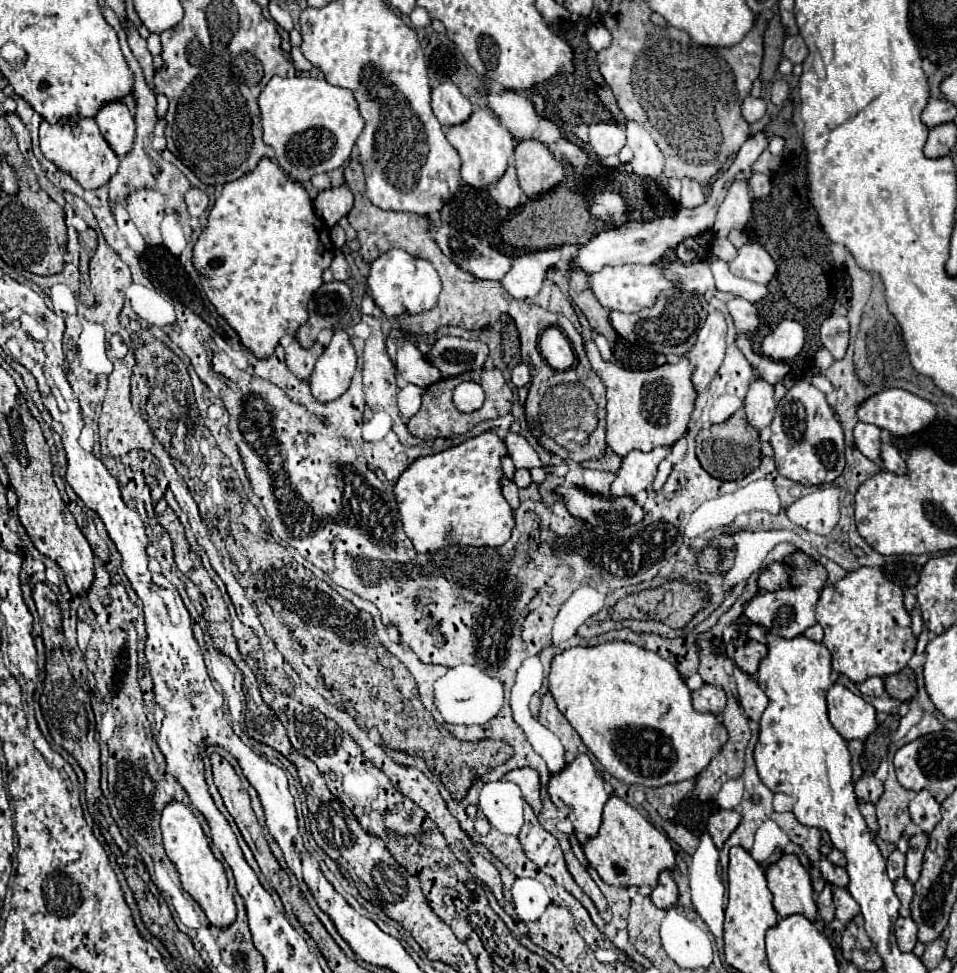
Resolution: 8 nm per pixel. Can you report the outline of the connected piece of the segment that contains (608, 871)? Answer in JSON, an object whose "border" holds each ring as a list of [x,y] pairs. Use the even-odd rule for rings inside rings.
{"border":[[[618,795],[608,799],[600,831],[594,839],[586,841],[584,853],[604,883],[622,887],[648,885],[654,889],[658,875],[662,871],[672,871],[676,865],[676,855],[668,837],[654,829],[632,805],[622,801]]]}

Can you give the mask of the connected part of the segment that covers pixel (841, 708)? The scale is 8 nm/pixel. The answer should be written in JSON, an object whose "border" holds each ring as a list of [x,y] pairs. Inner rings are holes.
{"border":[[[834,683],[828,691],[828,715],[842,739],[866,739],[876,729],[876,709],[844,685]]]}

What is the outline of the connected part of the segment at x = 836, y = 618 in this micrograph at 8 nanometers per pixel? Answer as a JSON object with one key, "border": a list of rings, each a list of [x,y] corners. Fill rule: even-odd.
{"border":[[[862,567],[838,583],[824,587],[816,605],[816,621],[824,627],[822,643],[832,653],[832,669],[854,683],[862,683],[874,675],[888,677],[904,669],[916,649],[902,589],[874,567]]]}

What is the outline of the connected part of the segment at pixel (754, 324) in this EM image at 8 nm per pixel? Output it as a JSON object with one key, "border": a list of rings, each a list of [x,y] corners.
{"border":[[[732,299],[728,303],[728,313],[734,319],[734,325],[740,333],[748,335],[760,327],[760,317],[758,317],[758,307],[744,301],[744,299]]]}

